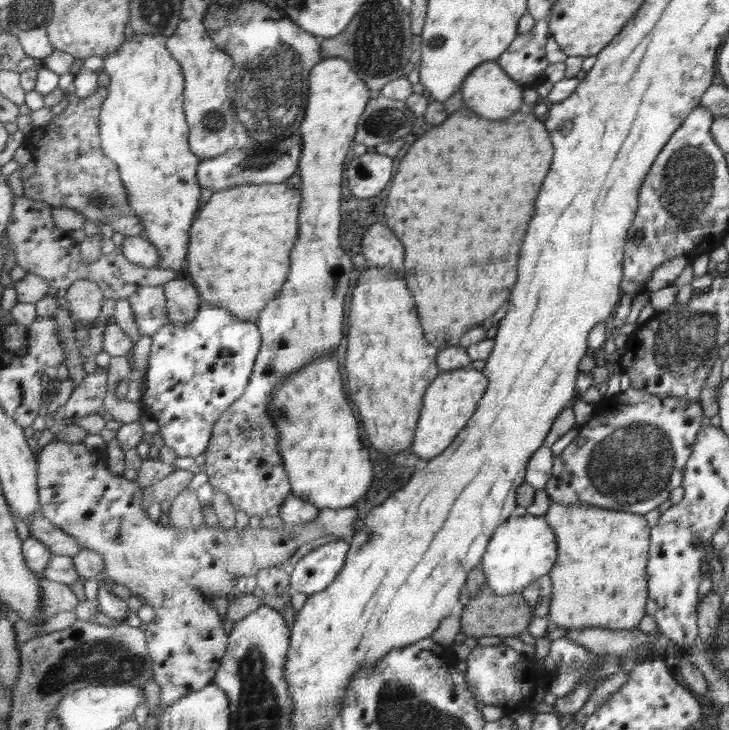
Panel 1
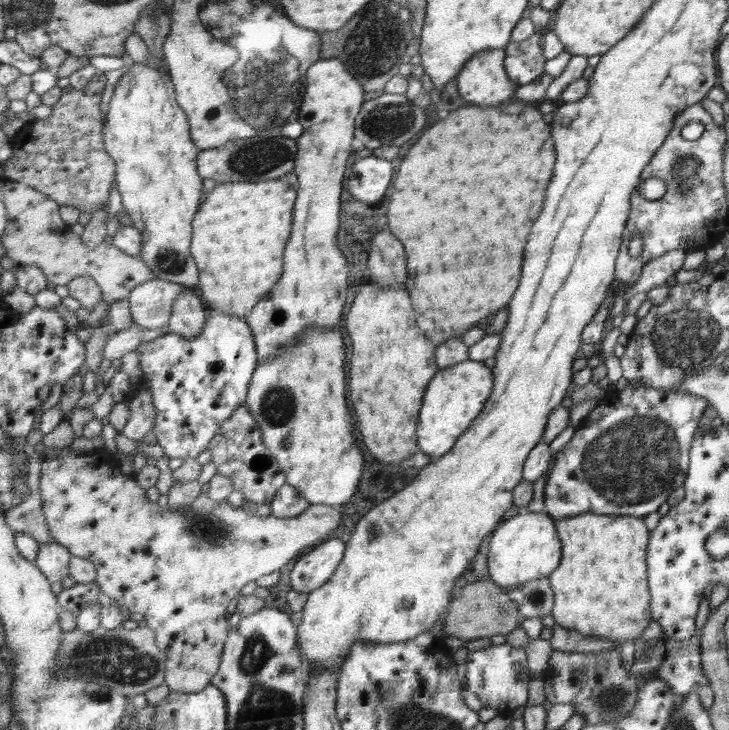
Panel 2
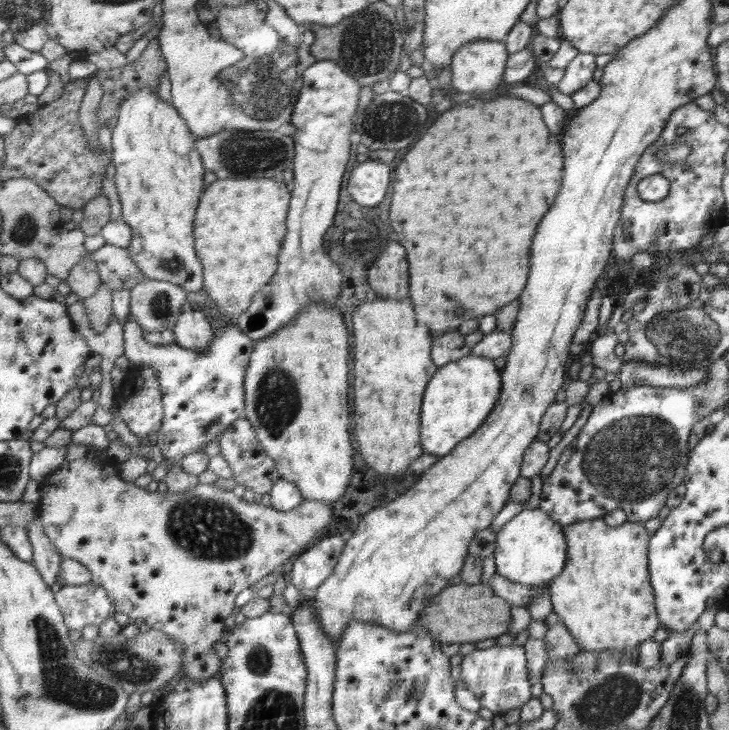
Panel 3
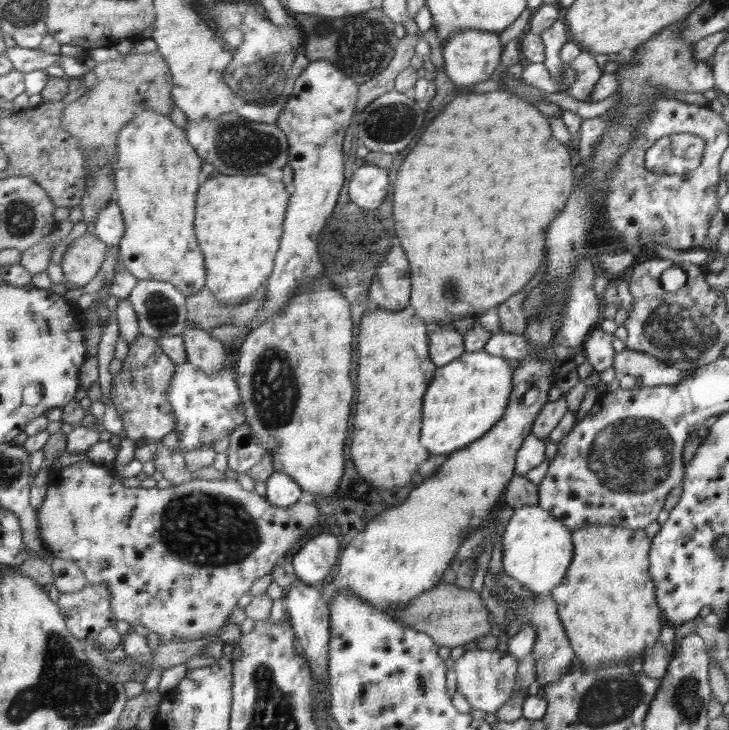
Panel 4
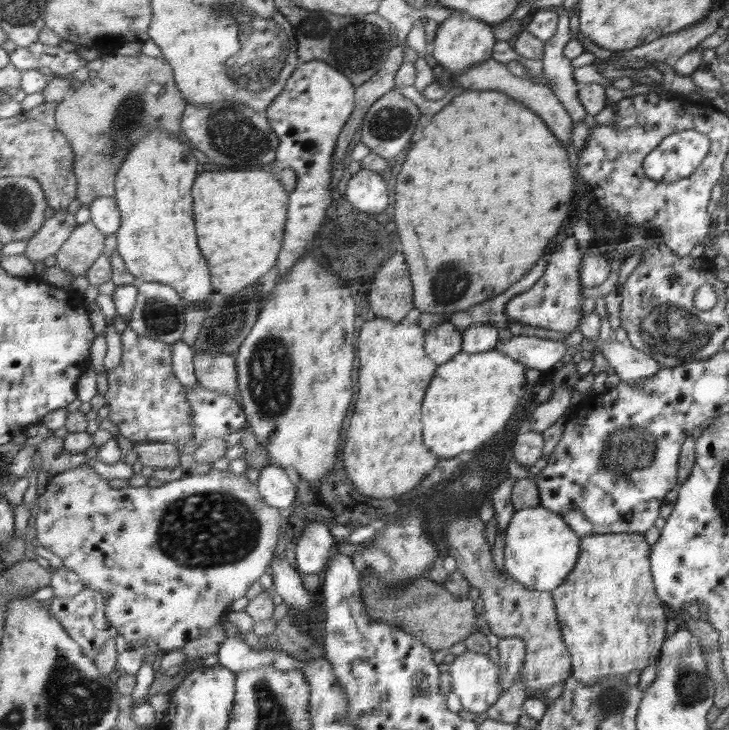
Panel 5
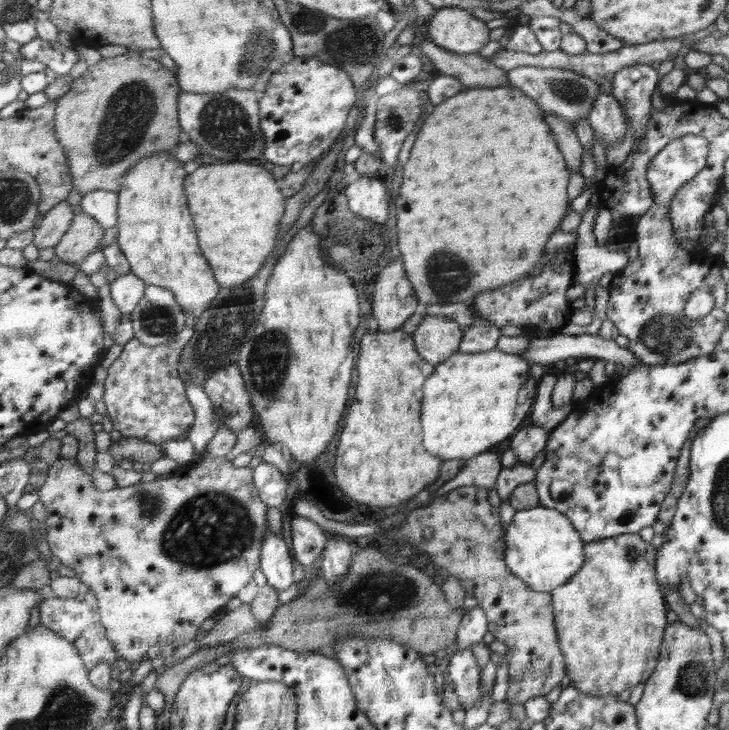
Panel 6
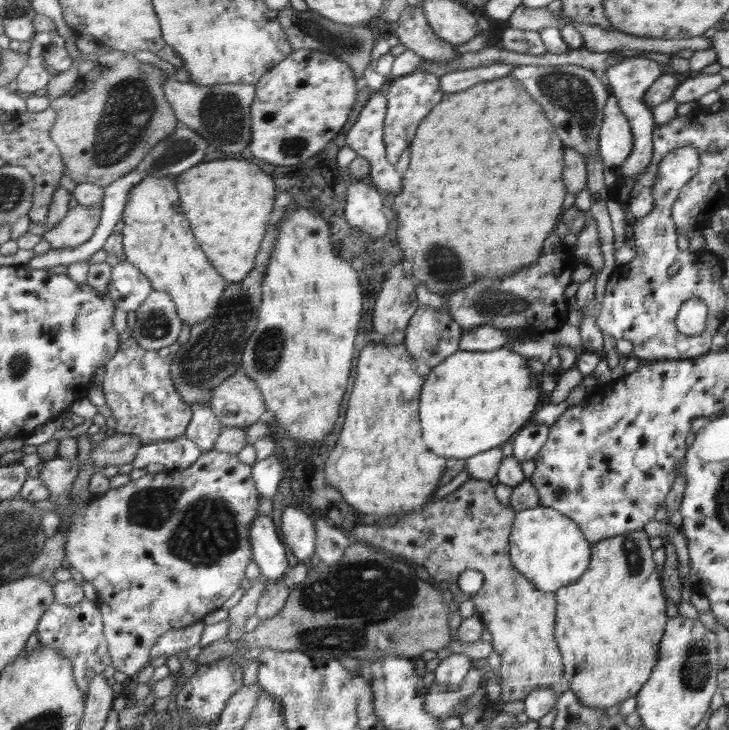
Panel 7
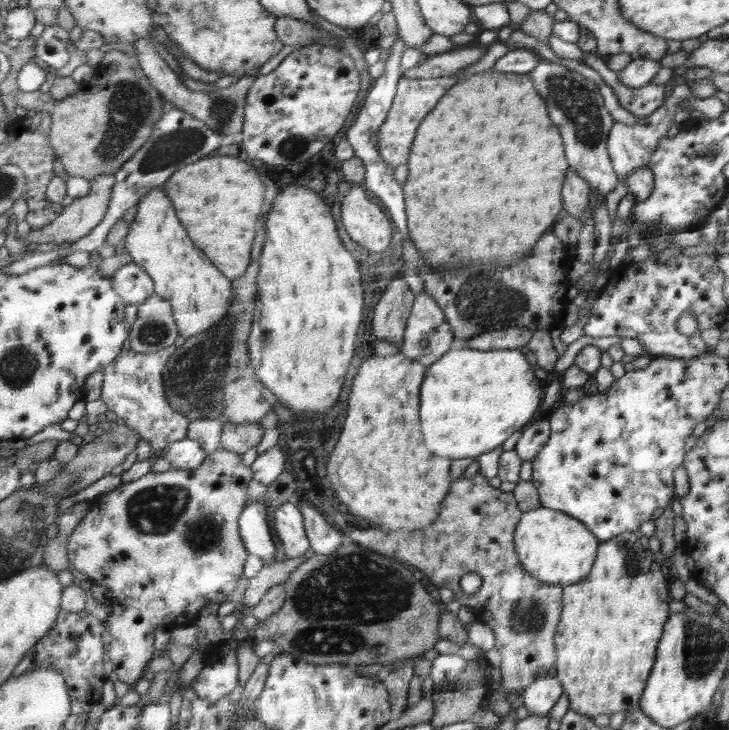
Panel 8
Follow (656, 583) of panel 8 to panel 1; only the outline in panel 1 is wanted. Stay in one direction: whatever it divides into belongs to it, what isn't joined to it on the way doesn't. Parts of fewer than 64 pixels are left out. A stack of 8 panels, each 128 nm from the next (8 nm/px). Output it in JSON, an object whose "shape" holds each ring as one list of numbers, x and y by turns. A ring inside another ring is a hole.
{"shape":[[578,501,574,505,550,502,543,515,557,535,557,562,547,575,551,580,549,618,565,629,604,627,612,630,636,629,647,612,650,526,644,516,615,511]]}

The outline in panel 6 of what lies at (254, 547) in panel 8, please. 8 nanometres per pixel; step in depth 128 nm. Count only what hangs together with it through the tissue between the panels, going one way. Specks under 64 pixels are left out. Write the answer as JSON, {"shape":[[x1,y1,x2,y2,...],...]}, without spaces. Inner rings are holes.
{"shape":[[271,531,265,534,264,548,261,550,258,568,265,574,267,584,284,591,294,584,292,554,286,547,281,534]]}

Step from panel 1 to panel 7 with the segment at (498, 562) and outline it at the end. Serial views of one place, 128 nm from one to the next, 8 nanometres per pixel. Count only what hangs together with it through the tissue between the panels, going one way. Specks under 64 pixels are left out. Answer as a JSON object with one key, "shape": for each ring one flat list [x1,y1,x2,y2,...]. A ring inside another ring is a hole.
{"shape":[[538,505,517,512,510,554,513,566,534,584,538,590,555,592,570,586,584,576,591,558,591,543,573,519,552,507]]}

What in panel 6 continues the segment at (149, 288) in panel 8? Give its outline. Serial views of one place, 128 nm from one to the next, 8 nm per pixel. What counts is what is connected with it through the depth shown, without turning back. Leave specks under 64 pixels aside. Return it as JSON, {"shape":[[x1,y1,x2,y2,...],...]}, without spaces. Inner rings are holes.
{"shape":[[133,272,120,275,109,284,109,294,120,312,131,313,140,303,146,285]]}

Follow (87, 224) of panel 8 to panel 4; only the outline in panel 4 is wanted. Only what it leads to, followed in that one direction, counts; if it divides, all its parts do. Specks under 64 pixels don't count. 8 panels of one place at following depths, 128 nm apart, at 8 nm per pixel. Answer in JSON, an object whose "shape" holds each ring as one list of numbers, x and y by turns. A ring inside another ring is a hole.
{"shape":[[86,232,78,238,63,263,66,281,86,287,101,270,106,246,95,234]]}

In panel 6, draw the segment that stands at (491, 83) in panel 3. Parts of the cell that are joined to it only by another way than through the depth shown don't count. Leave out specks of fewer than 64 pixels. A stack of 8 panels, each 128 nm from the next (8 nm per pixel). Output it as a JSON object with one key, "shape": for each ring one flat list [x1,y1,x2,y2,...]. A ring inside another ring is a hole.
{"shape":[[436,9,436,15,428,23,430,40,448,52,476,54,490,40,490,28,467,9]]}

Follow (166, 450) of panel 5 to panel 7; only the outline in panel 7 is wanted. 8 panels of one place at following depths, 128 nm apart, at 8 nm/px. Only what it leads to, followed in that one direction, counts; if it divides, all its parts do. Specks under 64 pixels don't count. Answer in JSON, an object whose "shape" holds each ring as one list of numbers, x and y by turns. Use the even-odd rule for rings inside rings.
{"shape":[[116,433,95,444,90,458,96,465,96,472,104,472,106,466,117,466,131,463,144,444,135,434]]}

